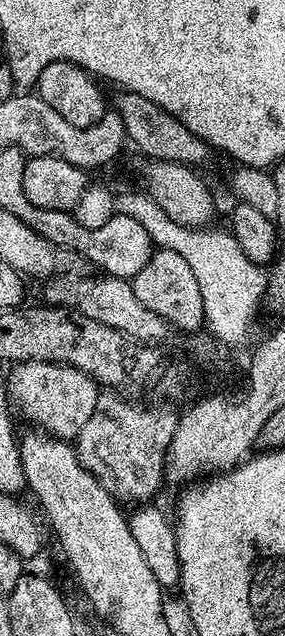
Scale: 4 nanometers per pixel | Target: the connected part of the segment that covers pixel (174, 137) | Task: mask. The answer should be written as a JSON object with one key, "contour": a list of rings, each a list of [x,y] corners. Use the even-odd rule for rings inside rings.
{"contour":[[[132,90],[119,92],[115,102],[113,98],[113,110],[114,113],[123,117],[128,143],[132,147],[135,145],[144,154],[144,159],[157,162],[179,162],[183,166],[199,168],[202,167],[201,164],[206,160],[207,154],[209,155],[207,143],[193,136],[193,132],[189,132],[189,128],[185,128],[185,124],[181,124],[177,116],[165,112],[165,108],[153,104],[153,100],[145,100],[145,96],[137,92]]]}

